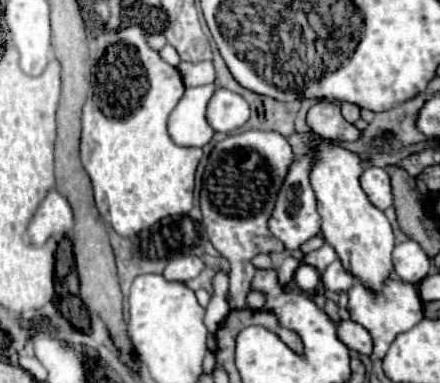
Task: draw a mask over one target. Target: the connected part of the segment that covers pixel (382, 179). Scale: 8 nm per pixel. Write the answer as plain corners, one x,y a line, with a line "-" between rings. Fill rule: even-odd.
371,166
361,174
361,188
371,200
371,204
379,210
387,210
393,204
391,186
389,186
389,174
385,168

